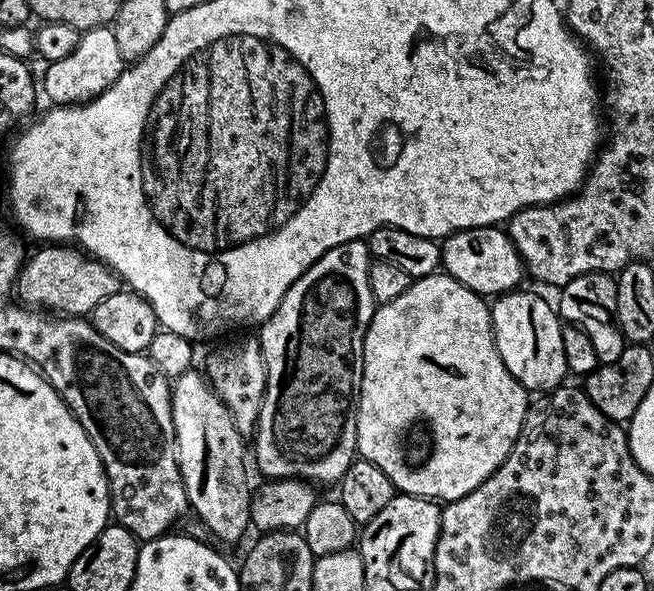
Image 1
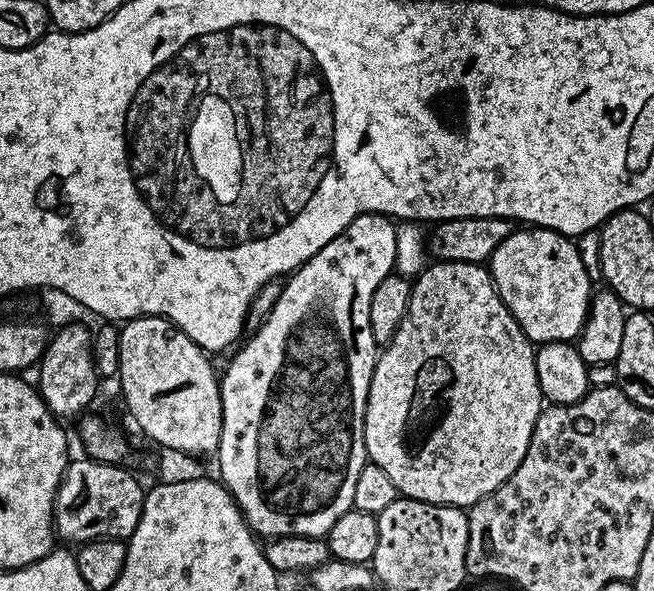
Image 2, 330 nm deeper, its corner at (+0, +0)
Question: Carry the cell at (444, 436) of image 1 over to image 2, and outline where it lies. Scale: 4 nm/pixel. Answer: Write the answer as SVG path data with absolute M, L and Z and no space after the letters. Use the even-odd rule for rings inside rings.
M441 260L439 262L429 263L424 271L415 277L412 285L412 297L408 303L408 309L402 318L402 322L398 326L398 330L394 334L394 338L376 357L376 369L372 375L372 381L370 382L368 401L366 402L366 414L364 415L364 451L367 459L371 461L371 463L382 466L382 470L386 470L386 475L390 477L390 482L394 482L397 493L399 493L401 497L410 500L421 500L427 504L447 504L454 508L467 509L469 506L477 504L482 497L489 496L498 486L502 486L502 482L506 482L506 478L510 478L510 474L514 474L514 470L522 462L522 458L530 446L530 438L534 434L534 426L538 422L541 411L542 397L540 394L540 387L538 386L534 345L531 340L527 340L527 338L524 337L524 331L520 329L518 322L512 317L510 310L502 302L502 298L496 289L496 283L492 280L491 271L489 271L484 264L471 264L470 262L458 262L457 260Z

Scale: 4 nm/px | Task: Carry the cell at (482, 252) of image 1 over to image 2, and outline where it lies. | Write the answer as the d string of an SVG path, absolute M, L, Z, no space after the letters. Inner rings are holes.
M535 226L514 230L494 250L490 271L502 302L533 345L572 342L583 332L594 283L586 274L577 245L569 237Z

